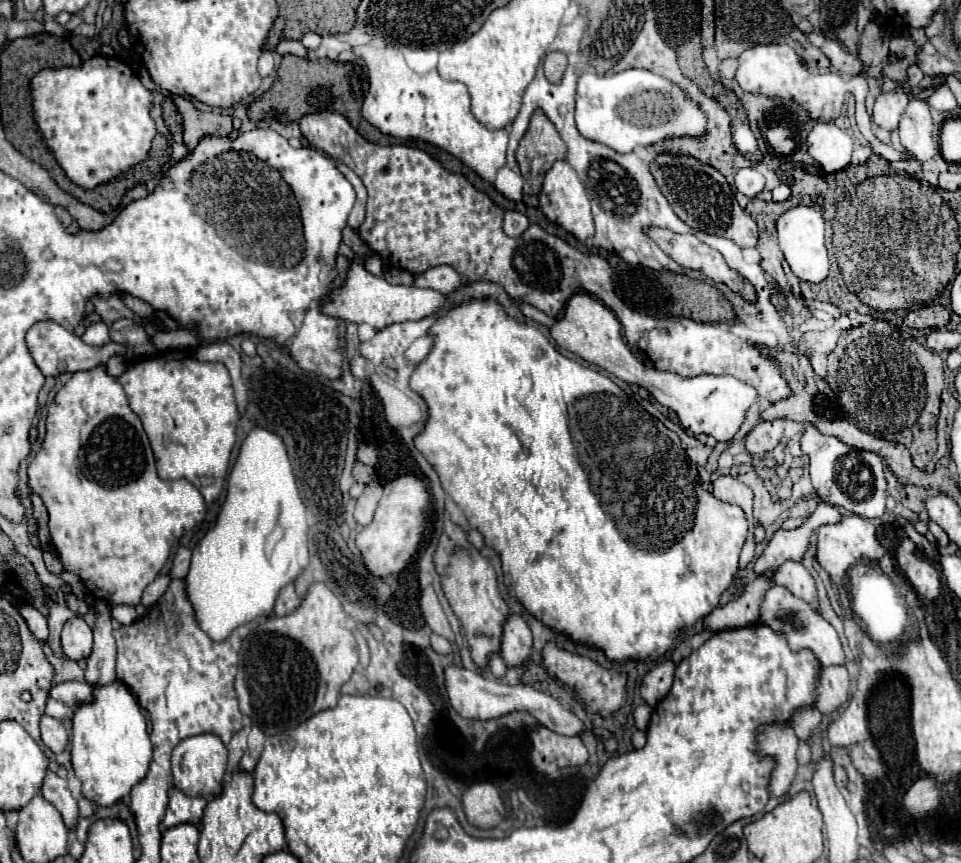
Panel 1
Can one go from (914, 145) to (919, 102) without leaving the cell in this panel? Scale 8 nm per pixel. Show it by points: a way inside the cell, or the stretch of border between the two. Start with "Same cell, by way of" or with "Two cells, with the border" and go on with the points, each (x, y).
Same cell, by way of (920, 125)

